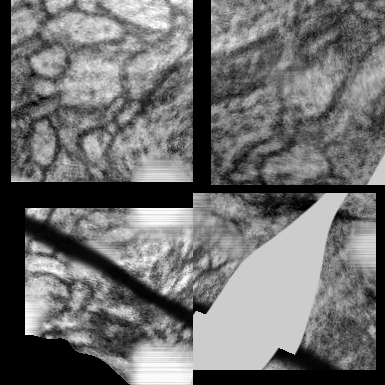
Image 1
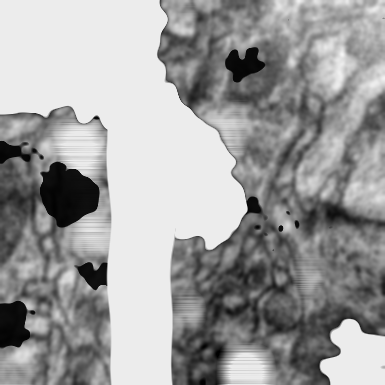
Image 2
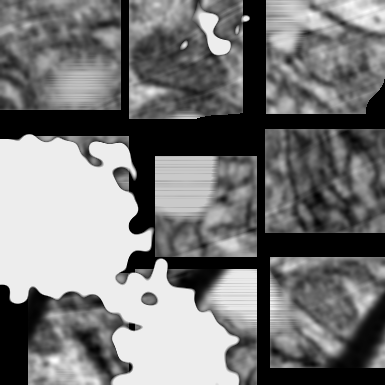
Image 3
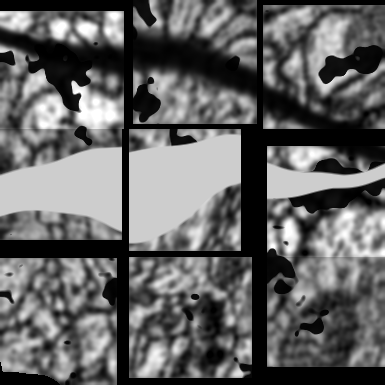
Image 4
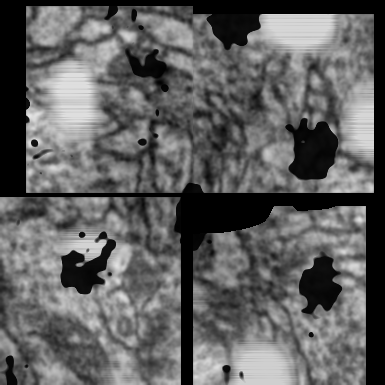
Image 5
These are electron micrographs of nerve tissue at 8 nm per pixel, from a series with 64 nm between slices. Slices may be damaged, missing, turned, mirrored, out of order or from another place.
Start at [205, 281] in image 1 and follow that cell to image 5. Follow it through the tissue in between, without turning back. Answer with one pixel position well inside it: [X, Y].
[120, 319]

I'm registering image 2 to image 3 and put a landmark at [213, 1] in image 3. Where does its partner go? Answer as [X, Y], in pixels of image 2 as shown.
[288, 296]

